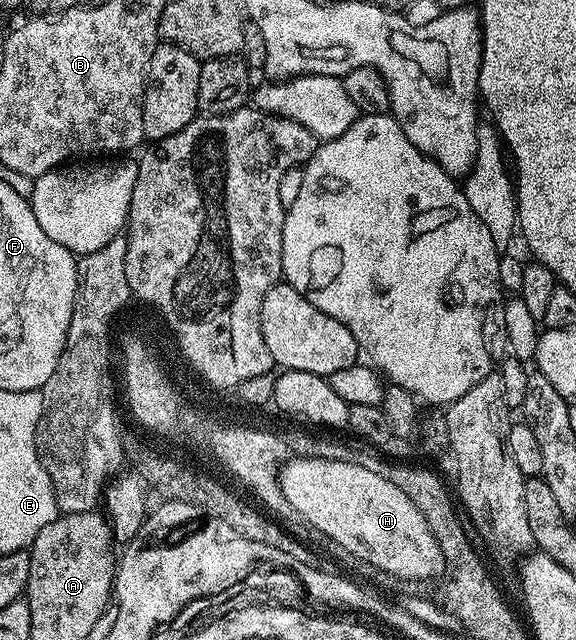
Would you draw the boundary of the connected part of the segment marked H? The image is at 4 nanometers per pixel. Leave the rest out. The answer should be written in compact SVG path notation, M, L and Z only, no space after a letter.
M290 458L284 461L279 468L283 498L287 498L287 502L291 502L294 512L299 513L304 523L311 523L316 529L327 533L339 547L349 551L356 559L364 560L373 570L384 572L386 577L390 578L393 574L401 576L429 576L429 572L437 572L437 568L441 568L441 552L437 552L437 544L433 544L431 528L429 528L426 518L420 513L415 503L411 502L411 499L403 494L401 484L398 481L388 480L387 477L389 476L384 471L355 466L351 462L335 462L334 460Z

